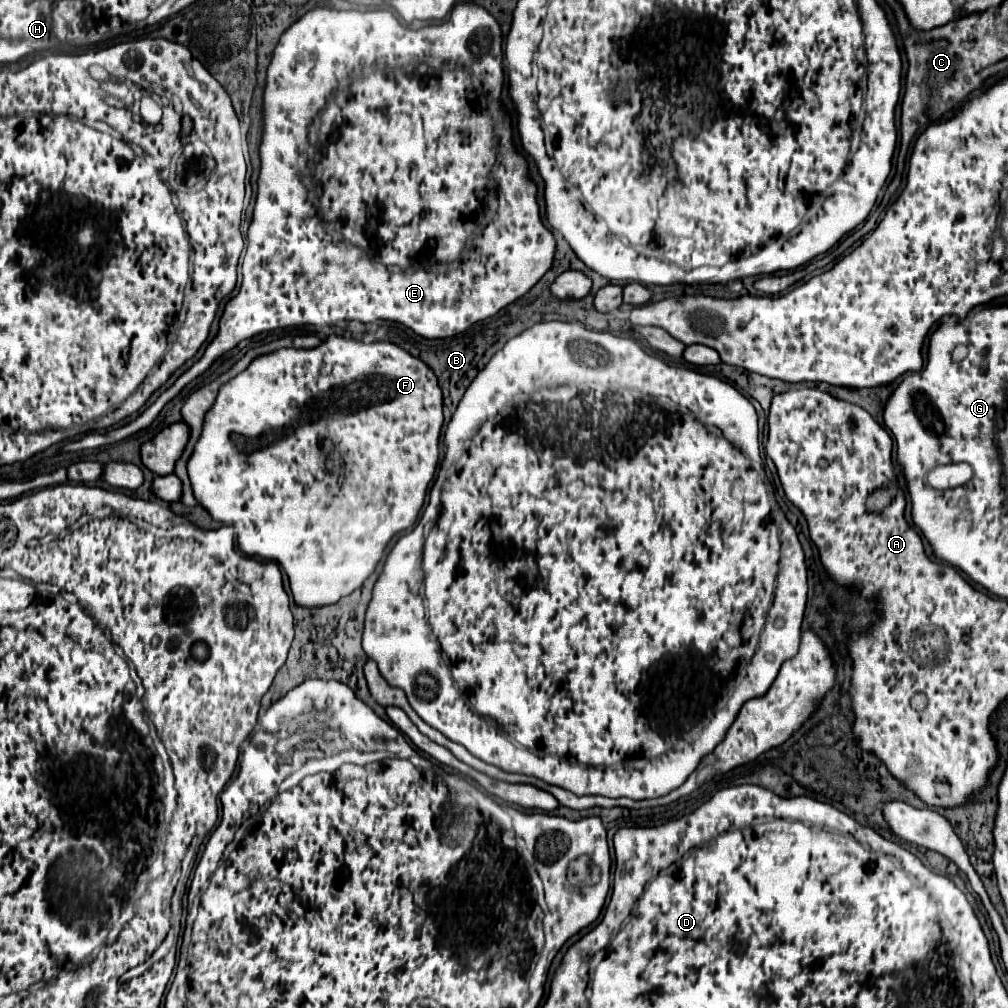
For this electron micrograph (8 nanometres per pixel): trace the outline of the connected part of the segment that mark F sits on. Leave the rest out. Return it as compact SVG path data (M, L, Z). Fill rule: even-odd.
M330 336L326 342L322 342L318 348L312 350L296 350L296 348L282 348L274 354L266 354L256 358L242 374L238 374L234 380L224 384L218 392L216 404L210 408L204 420L204 430L202 438L194 448L194 454L188 460L188 476L192 480L192 490L198 502L212 514L214 520L222 524L230 524L238 532L238 542L240 550L248 556L260 556L262 560L274 560L280 562L284 572L290 578L290 588L296 604L316 608L316 606L326 606L338 602L342 596L352 594L356 588L362 586L362 582L374 572L376 564L380 562L386 544L390 538L402 530L406 530L406 516L410 514L412 506L392 506L390 514L378 516L376 518L376 500L420 500L420 508L426 498L428 484L434 478L436 466L438 466L438 442L440 442L440 428L442 428L444 416L442 416L442 392L438 386L438 380L434 372L418 358L410 356L402 348L390 342L356 342L348 340L342 336ZM330 438L334 442L334 448L346 458L346 464L340 468L338 474L330 474L324 460L322 460L322 450L320 450L320 440ZM242 494L244 508L236 508L236 496Z

